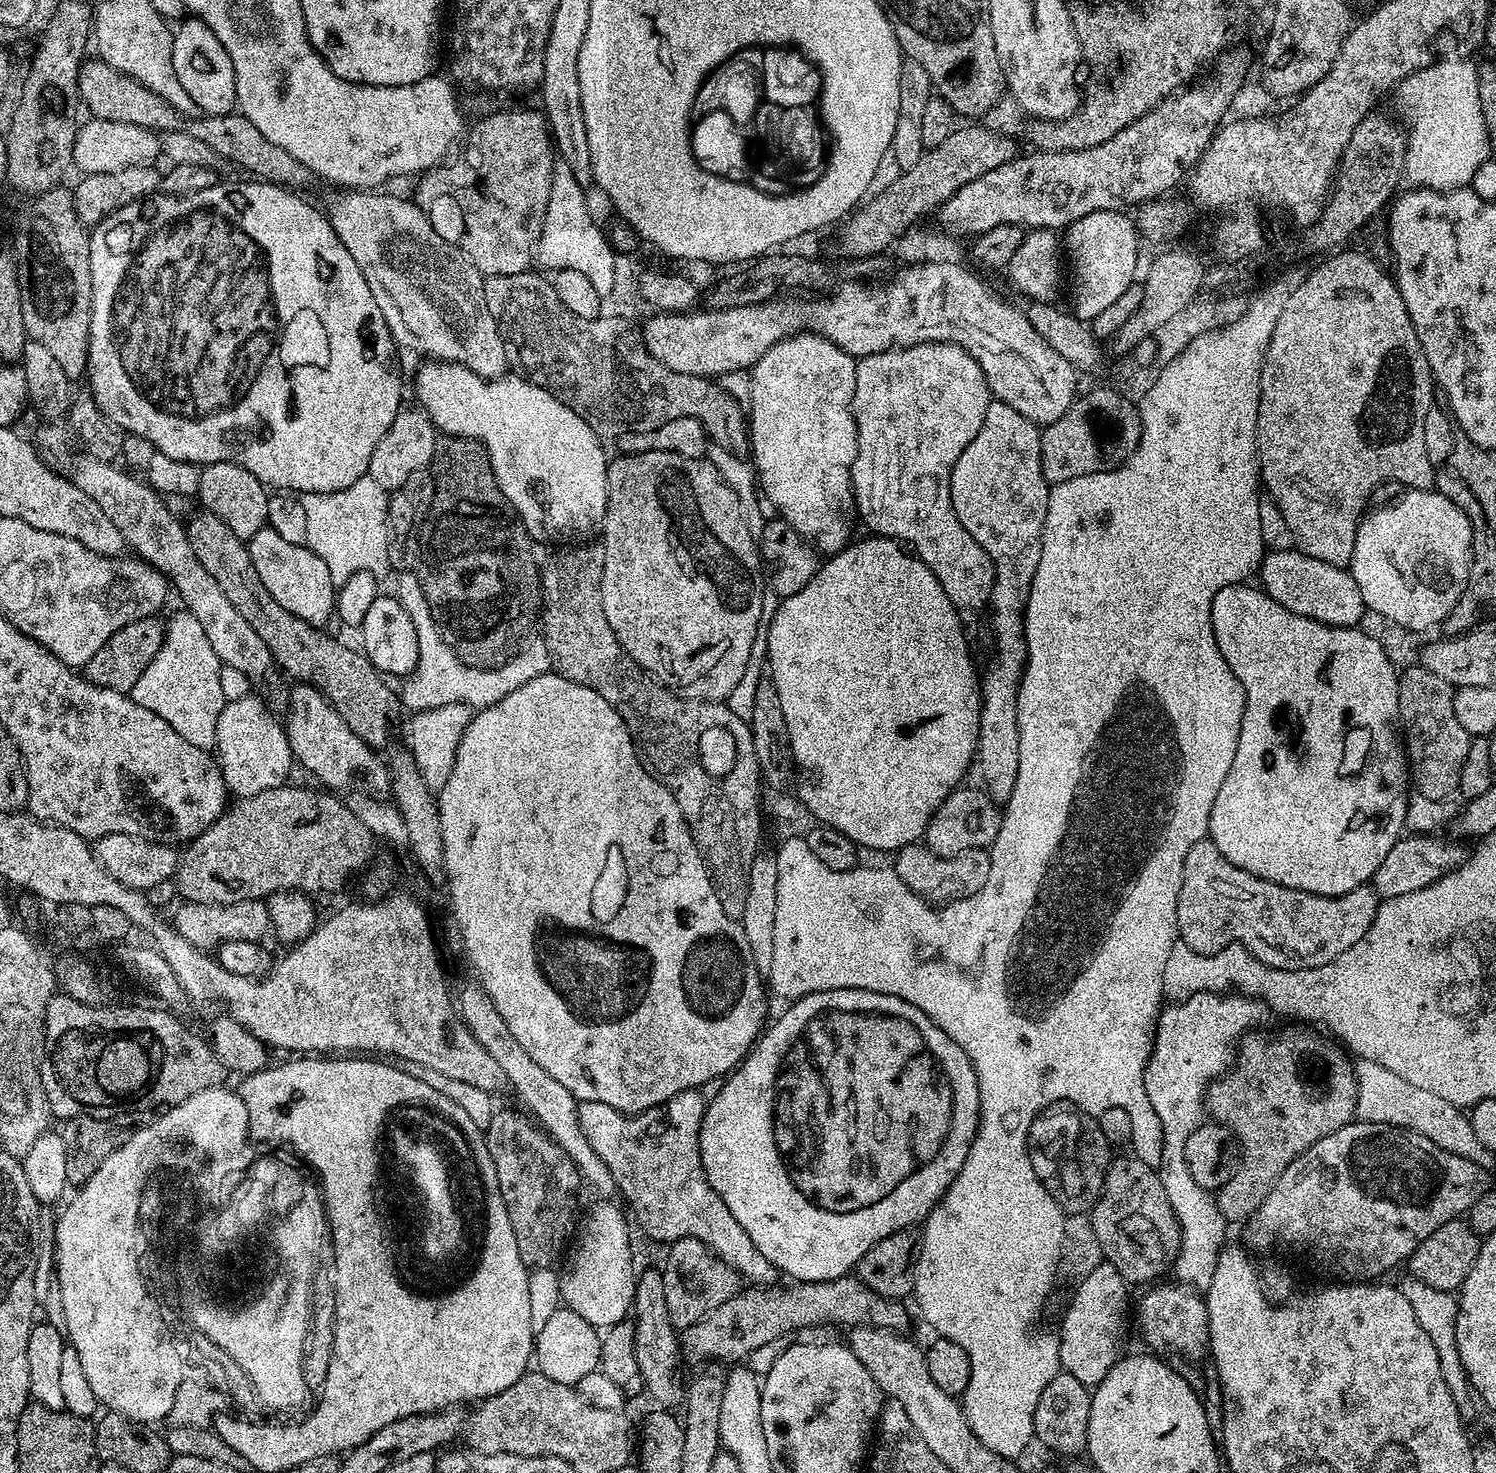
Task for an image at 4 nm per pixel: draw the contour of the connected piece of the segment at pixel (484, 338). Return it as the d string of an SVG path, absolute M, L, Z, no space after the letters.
M340 190L337 193L326 207L326 217L342 246L350 250L350 258L358 262L358 270L362 270L362 278L366 278L366 286L370 286L370 294L374 294L374 302L378 310L382 310L382 318L386 318L393 341L403 351L405 348L408 352L424 356L420 358L461 364L483 380L495 380L505 375L510 368L510 357L486 306L484 277L455 243L447 244L436 233L435 226L428 221L431 220L429 213L411 199L379 196L381 193L376 190Z

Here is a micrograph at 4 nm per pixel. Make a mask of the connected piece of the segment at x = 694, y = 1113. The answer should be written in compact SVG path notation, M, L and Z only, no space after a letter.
M691 1088L666 1103L654 1106L645 1112L629 1114L614 1110L614 1106L605 1106L603 1102L579 1101L578 1126L582 1126L582 1134L586 1134L586 1142L594 1146L598 1158L606 1162L606 1170L614 1174L617 1193L628 1203L627 1211L640 1223L640 1228L652 1240L681 1240L682 1238L698 1238L722 1262L729 1264L737 1274L749 1285L772 1286L777 1283L776 1267L759 1252L758 1246L750 1242L750 1234L738 1226L734 1214L730 1214L726 1202L718 1198L714 1186L704 1173L700 1157L700 1131L706 1107L706 1096L703 1091Z

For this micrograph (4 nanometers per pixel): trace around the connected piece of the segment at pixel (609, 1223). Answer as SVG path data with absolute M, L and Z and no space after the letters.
M598 1198L585 1212L583 1209L558 1272L563 1305L602 1330L627 1319L638 1275L634 1270L627 1215L614 1203L608 1198Z

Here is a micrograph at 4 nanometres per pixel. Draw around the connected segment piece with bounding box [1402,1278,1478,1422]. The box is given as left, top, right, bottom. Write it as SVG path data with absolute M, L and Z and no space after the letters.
M1411 1278L1405 1280L1405 1284L1402 1284L1404 1297L1406 1302L1410 1302L1410 1306L1414 1306L1414 1318L1418 1318L1418 1326L1422 1326L1422 1330L1426 1332L1426 1338L1430 1338L1430 1342L1434 1344L1434 1350L1437 1351L1438 1362L1442 1368L1442 1378L1446 1380L1446 1386L1460 1411L1460 1419L1471 1422L1476 1416L1478 1400L1473 1393L1472 1385L1468 1382L1468 1375L1462 1366L1462 1360L1458 1358L1456 1346L1457 1297L1446 1290L1434 1290L1432 1286L1426 1286L1420 1280Z

